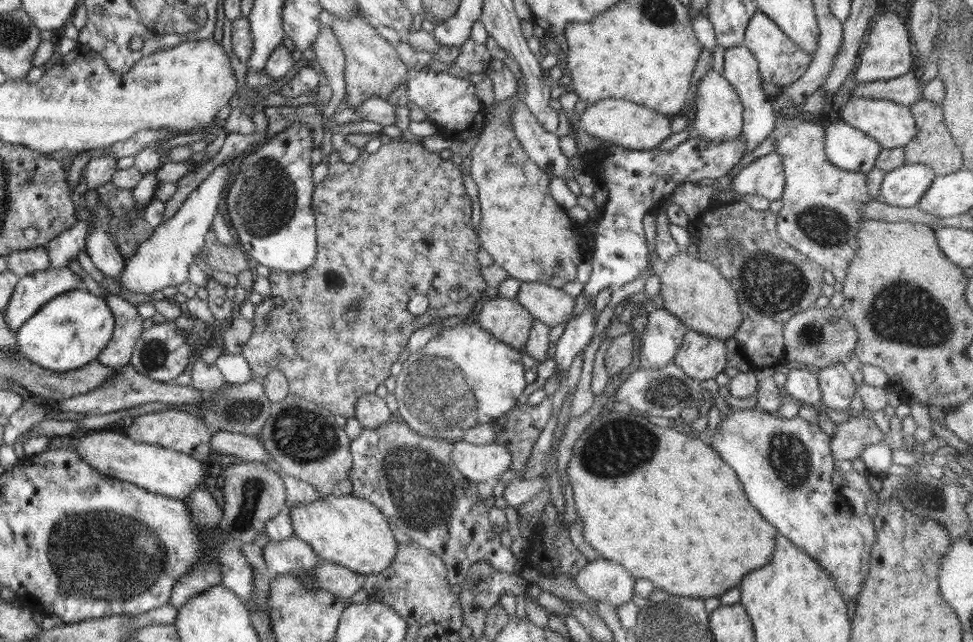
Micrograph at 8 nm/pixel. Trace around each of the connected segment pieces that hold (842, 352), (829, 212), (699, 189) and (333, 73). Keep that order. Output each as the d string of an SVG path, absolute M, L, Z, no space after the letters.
M832 305L826 307L816 308L810 306L802 312L797 312L792 315L785 323L783 328L785 359L796 360L796 362L804 362L811 369L821 369L828 365L845 362L851 352L855 349L857 343L857 332L854 325L846 316L842 308L834 308Z
M779 111L776 115L776 124L771 136L774 136L776 143L775 152L782 157L785 174L785 189L781 198L784 205L777 212L776 230L784 242L807 256L812 262L829 270L838 282L844 284L848 263L855 255L858 246L856 233L860 223L866 219L861 208L871 199L866 188L866 173L842 170L826 159L825 129L821 125L805 121L802 116L783 117Z
M685 182L674 189L671 194L672 203L678 204L693 220L696 214L707 208L707 201L717 194L717 186L703 186L697 183Z
M322 24L320 27L320 34L312 46L312 51L316 55L316 61L320 64L322 72L326 75L330 88L333 91L330 102L322 110L320 117L324 117L324 121L332 120L335 109L340 104L341 100L346 100L348 93L346 93L345 82L345 55L342 48L332 32L331 27Z

